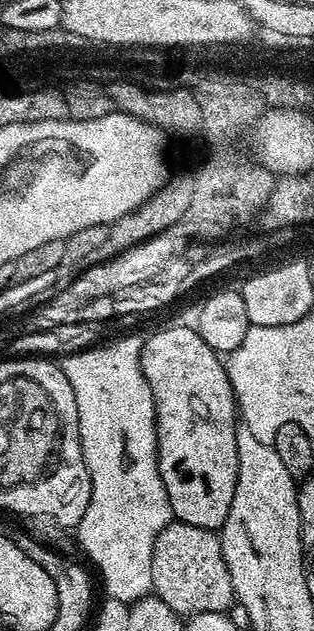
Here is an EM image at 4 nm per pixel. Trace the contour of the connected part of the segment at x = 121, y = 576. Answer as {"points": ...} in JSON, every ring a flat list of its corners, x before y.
{"points":[[125,333,127,335,123,336,122,339,117,339,114,343,109,343,106,347,93,347,90,346,88,349,79,350,73,354,68,354,64,356,60,360,59,366,61,372,65,374,67,377,67,381,71,381,71,389,75,393,75,405,79,409,79,433,81,434,81,448,83,449,83,457,85,458,85,464,87,465,87,469,89,470,89,476,91,477,91,501,87,505,87,513,83,513,83,517,80,521,77,522,77,526,75,528,75,534,77,534,77,539,81,542,81,547,85,550,85,555,90,559,91,562,97,566,97,571,101,574,101,579,105,582,105,591,104,594,111,598,118,598,119,601,123,601,128,605,132,605,136,599,141,599,143,596,150,594,153,591,153,582,151,581,151,557,153,556,153,550,155,549,155,541,159,537,159,533,162,531,167,524,174,522,173,518,173,510,171,509,171,501,167,497,167,489,163,485,163,477,159,473,159,465,157,464,157,414,155,413,155,401,153,400,153,394,151,393,151,389,147,385,147,381,145,380,145,374,141,372,141,348,143,346,142,336,137,335,129,335,133,333]]}

